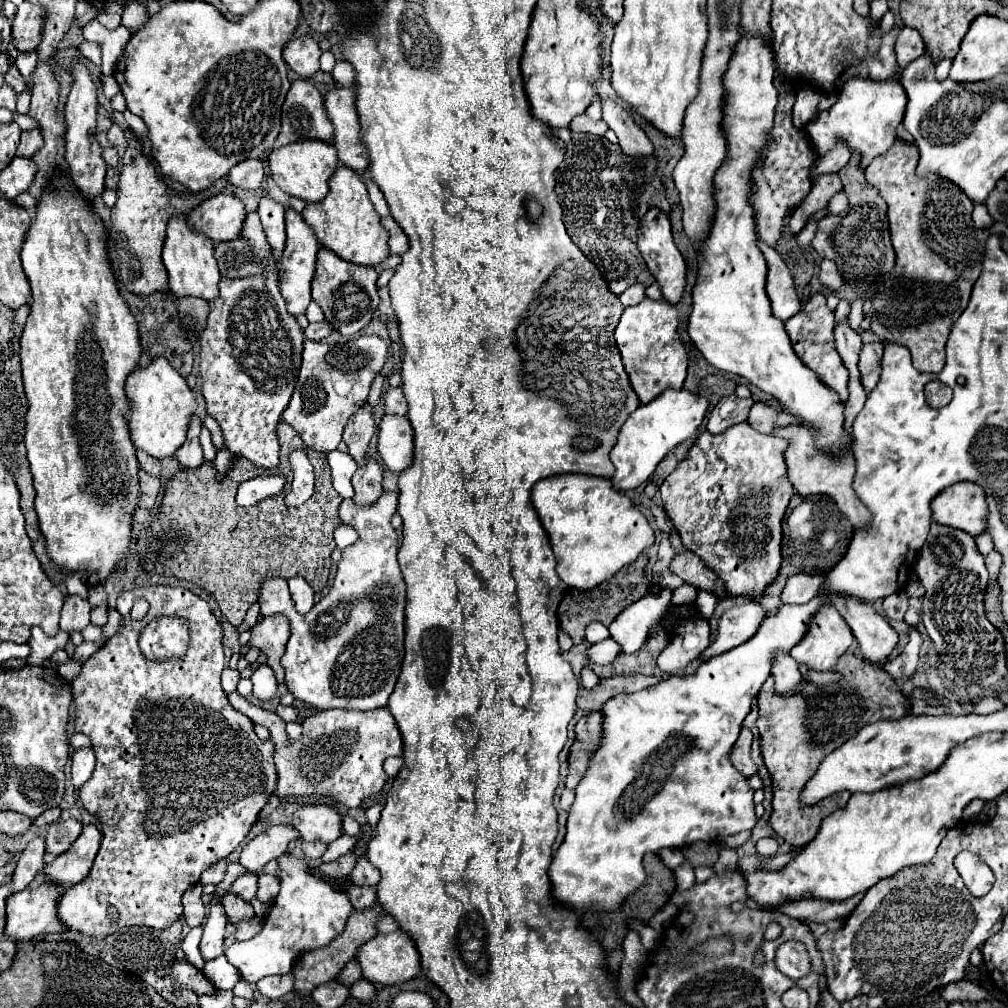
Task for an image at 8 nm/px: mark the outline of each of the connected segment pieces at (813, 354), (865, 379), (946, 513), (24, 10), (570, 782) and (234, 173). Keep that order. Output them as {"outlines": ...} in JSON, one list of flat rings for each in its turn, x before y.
{"outlines":[[[815,293,811,295,811,299,807,301,807,305,803,307,803,311,799,311,795,317,791,317,787,323,785,323,785,331,791,339,791,345,797,353,797,357,811,369,817,373,817,377,829,385,831,391,835,391,839,395,841,401,847,399,847,379,849,379,849,373,847,369,843,367,843,361,841,357,837,355,835,351,835,343,833,343,833,327,835,327,835,321,833,321,833,311,827,309,825,305,825,297,821,293]],[[865,343,859,359,859,371,861,371,861,383,865,391,871,391,881,375,881,357,883,357,883,343]],[[955,483,947,487,933,499,931,509,937,523,961,529,973,537,987,529,987,497,975,483]],[[19,5,13,19,13,45,19,53,33,53,41,41,45,9,39,5]],[[591,711,577,721,575,741,569,749,569,775,565,781,567,789,575,789,577,783,583,779,593,751,601,745,601,731,603,731,601,725,603,725,601,711]],[[247,159,231,167,223,179,227,181,227,187,239,187,239,189,259,189,263,181,263,163,259,159]]]}

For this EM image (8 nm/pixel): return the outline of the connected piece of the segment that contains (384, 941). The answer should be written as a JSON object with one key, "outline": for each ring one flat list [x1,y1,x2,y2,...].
{"outline":[[397,929,393,933,379,933,371,941,359,947,357,957,355,957,363,969,363,977,369,979,371,983,381,983,381,985,395,985,409,981,421,973,421,961,419,961,419,951,417,945,413,943,411,935,403,929]]}

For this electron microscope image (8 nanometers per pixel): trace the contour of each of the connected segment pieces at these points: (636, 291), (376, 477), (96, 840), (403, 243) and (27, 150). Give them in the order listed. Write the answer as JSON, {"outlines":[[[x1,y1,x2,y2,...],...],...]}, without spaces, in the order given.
{"outlines":[[[633,285,629,289,625,289,621,295,619,295,619,301,629,307,629,305,637,305,645,299,645,287,643,285]],[[365,457,363,465,357,467,353,475,353,487,355,487,355,497,353,501,359,505,369,505,375,503,377,497,381,495,381,481,383,481,383,471,381,465,377,463,375,457]],[[83,825,81,835,77,841,59,857,55,857,51,863,45,865,45,883,59,885,63,889,73,887,89,875,89,869,93,865,93,859,99,851,101,833,95,825]],[[383,217,381,225,389,231,389,253,403,255,409,249,409,241,407,241,407,235,403,233,403,229,395,223,393,217]],[[29,129,21,133,21,141,17,147,17,155,19,157,31,157,35,151,39,151,43,145,43,137,39,129]]]}

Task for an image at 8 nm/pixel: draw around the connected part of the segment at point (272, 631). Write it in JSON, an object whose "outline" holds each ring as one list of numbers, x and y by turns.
{"outline":[[285,615,265,617,251,629,251,647,259,647,267,655,267,665,275,671,277,683,283,685,283,667,281,657,285,653,285,645,289,641,289,619]]}

